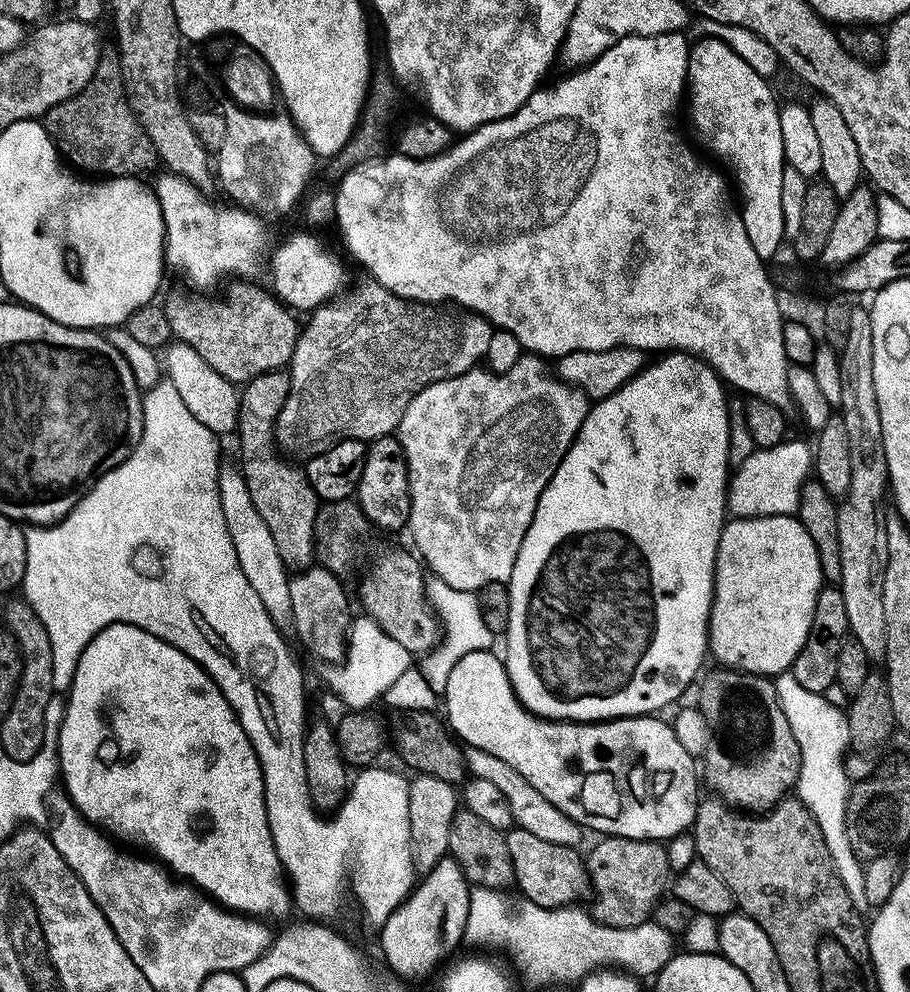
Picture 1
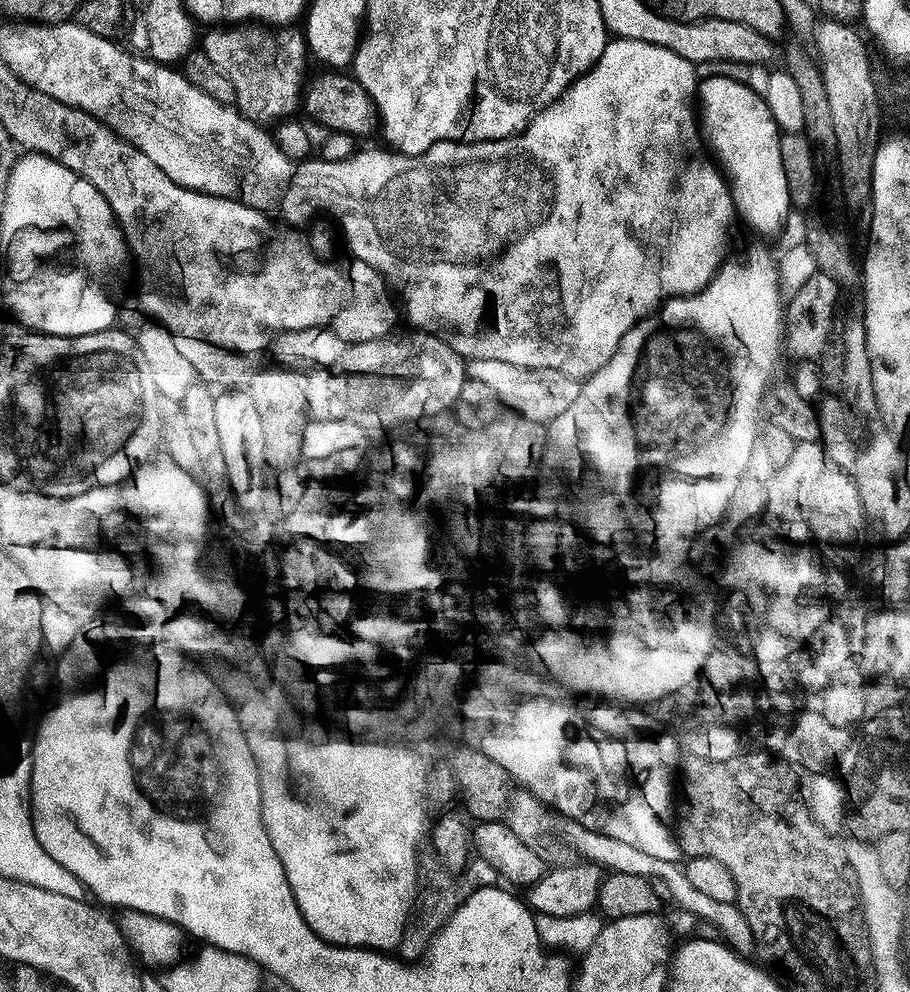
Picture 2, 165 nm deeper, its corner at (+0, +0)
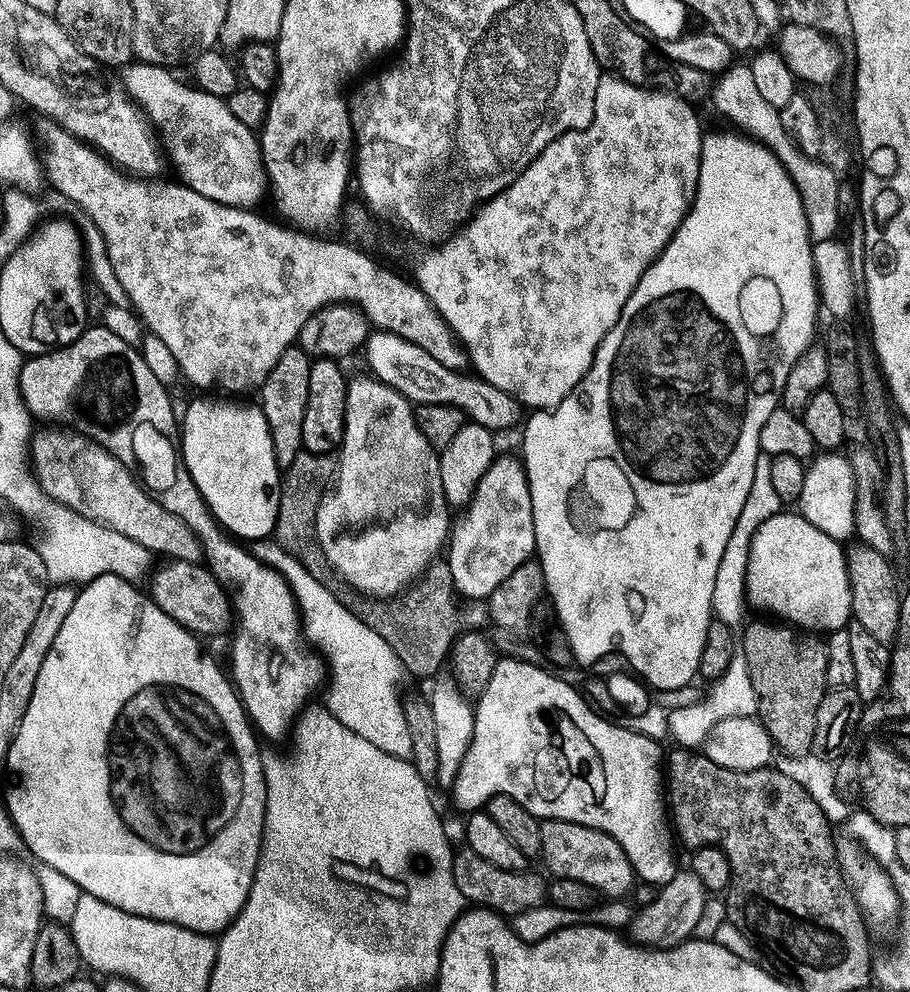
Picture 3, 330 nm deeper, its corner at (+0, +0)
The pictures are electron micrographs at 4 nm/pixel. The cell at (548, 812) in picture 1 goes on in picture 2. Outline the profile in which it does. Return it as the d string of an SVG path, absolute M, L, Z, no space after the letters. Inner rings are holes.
M568 820L563 825L563 829L568 843L572 845L573 853L579 857L585 858L593 864L599 864L601 869L607 870L609 873L617 872L618 874L662 878L666 882L667 889L670 890L671 903L677 904L682 911L697 916L697 921L708 924L717 933L720 931L724 935L721 936L723 943L727 944L737 956L748 958L756 952L752 931L740 908L730 902L717 902L715 898L709 898L706 894L700 893L690 882L690 878L686 878L683 867L679 863L653 858L652 855L644 853L643 850L638 850L638 846L630 846L630 842L622 842L622 838L610 838L598 830L582 826L577 820Z

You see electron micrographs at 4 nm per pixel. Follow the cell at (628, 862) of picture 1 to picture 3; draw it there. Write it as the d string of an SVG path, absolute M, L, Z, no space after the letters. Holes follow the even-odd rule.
M467 846L459 849L452 858L454 886L458 886L465 901L482 908L491 908L493 912L507 914L512 918L520 916L526 910L541 907L549 895L546 880L532 871L502 870L502 866L494 866L491 862L486 862L486 858L478 858L474 850L470 850Z

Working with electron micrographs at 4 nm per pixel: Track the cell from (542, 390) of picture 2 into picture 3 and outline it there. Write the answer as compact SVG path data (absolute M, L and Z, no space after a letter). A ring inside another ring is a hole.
M374 330L369 333L364 347L367 368L377 380L402 393L413 405L453 405L462 409L469 421L476 422L493 432L506 430L521 423L522 406L505 391L486 383L480 377L463 371L450 370L435 361L426 350L389 332Z

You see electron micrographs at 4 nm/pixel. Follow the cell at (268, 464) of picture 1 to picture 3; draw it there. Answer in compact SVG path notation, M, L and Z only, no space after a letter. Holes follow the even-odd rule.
M299 346L288 348L274 362L274 370L266 378L266 382L258 390L258 407L264 411L266 426L270 430L270 438L274 446L274 458L281 469L292 467L294 458L304 447L302 442L302 417L306 415L306 394L310 394L310 366L312 360L307 352Z

